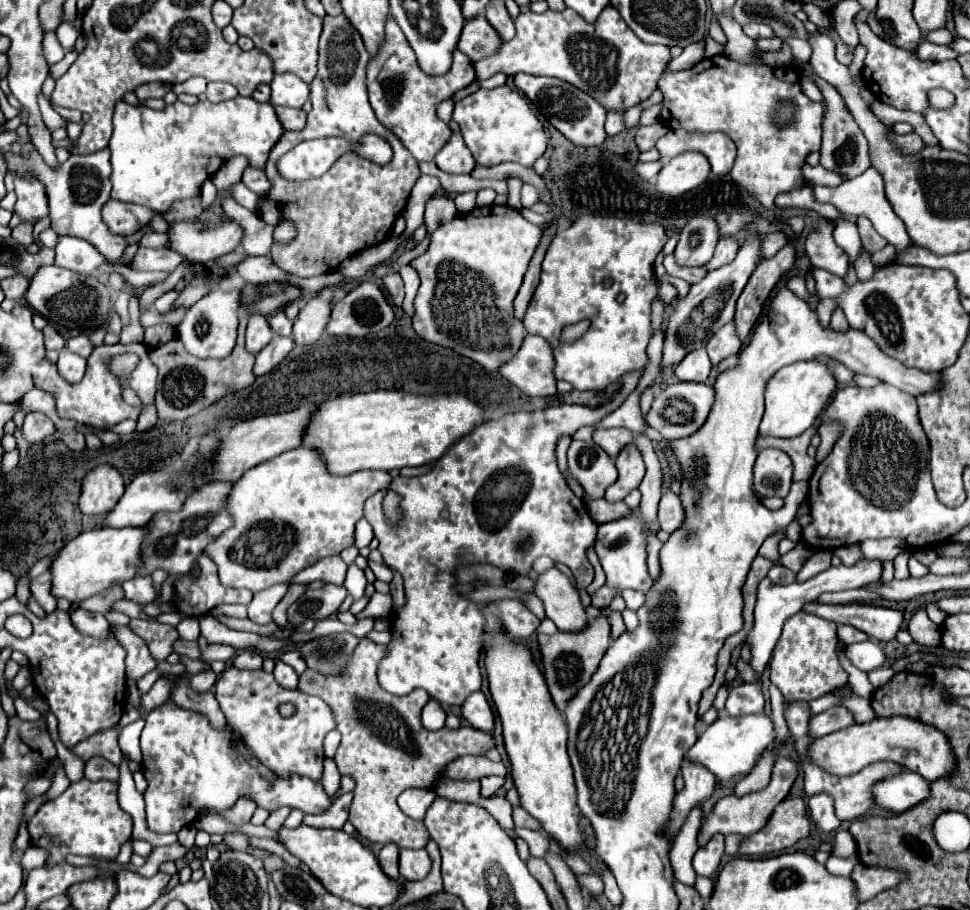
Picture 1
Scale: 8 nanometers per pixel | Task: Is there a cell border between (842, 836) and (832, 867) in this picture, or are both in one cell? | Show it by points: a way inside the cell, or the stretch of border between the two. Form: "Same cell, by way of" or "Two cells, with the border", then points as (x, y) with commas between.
Two cells, with the border (830, 856), (848, 859), (849, 857), (856, 855)

